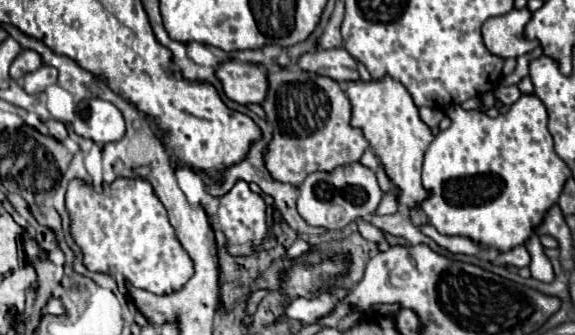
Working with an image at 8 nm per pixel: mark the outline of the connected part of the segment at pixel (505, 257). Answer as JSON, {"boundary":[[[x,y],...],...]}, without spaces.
{"boundary":[[[525,246],[511,248],[511,252],[501,252],[493,260],[493,264],[497,264],[497,266],[515,266],[515,268],[525,268],[525,266],[529,266],[529,262],[531,262],[531,256]]]}

